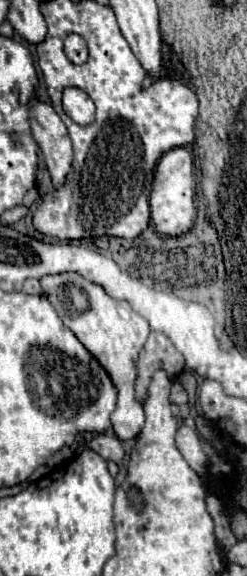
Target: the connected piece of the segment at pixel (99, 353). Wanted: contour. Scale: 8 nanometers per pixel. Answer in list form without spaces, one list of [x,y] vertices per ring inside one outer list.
[[[57,273],[41,279],[41,287],[49,303],[55,307],[61,321],[75,333],[75,337],[101,361],[113,379],[119,399],[117,409],[111,415],[113,429],[121,441],[139,435],[145,423],[143,407],[135,401],[135,377],[137,377],[137,357],[149,335],[149,323],[129,309],[125,301],[113,301],[99,285],[85,281],[79,273]]]

